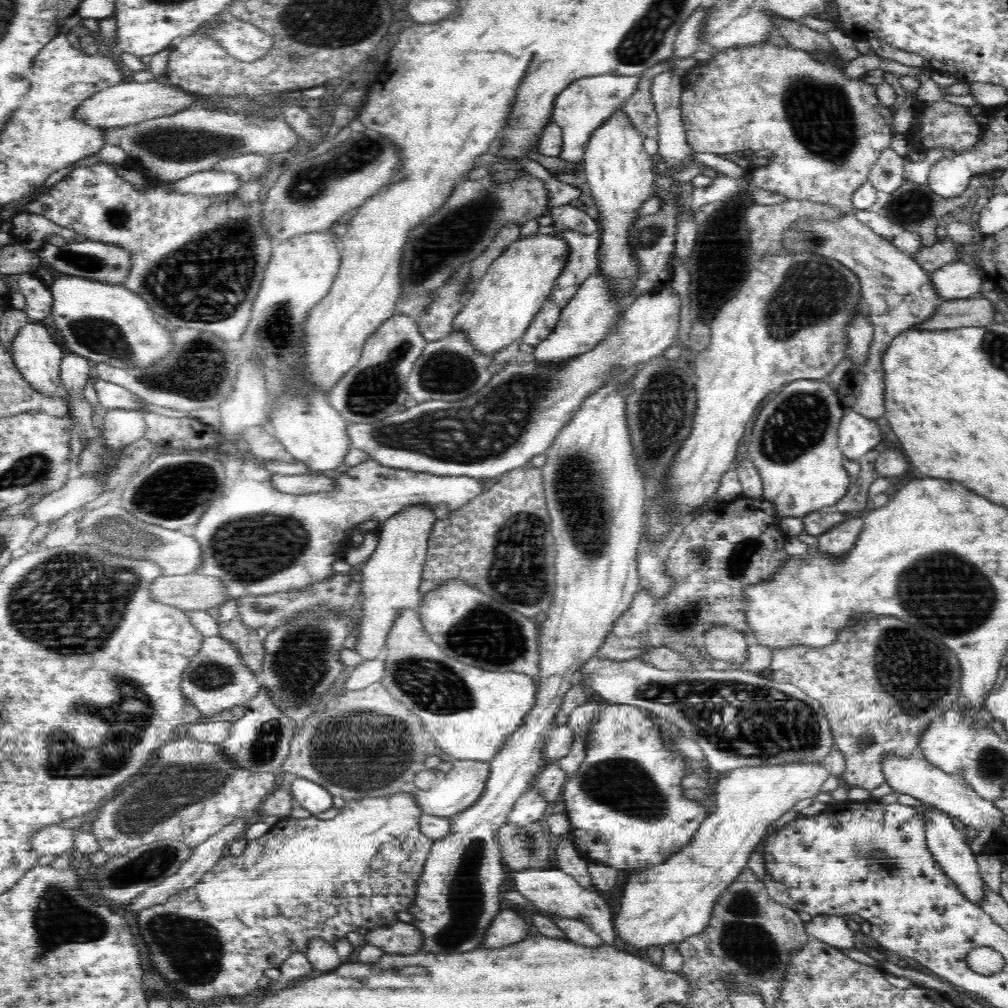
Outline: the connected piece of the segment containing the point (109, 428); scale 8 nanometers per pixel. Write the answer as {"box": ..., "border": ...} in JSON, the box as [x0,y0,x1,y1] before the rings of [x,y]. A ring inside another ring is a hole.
{"box":[101,408,147,450],"border":[[[127,408],[104,409],[105,419],[101,431],[107,448],[121,450],[124,446],[140,440],[145,435],[147,426],[144,412]]]}

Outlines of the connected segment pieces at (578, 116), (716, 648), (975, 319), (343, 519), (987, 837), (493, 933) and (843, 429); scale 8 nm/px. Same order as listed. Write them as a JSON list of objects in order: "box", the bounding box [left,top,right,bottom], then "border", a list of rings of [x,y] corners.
[{"box":[552,75,641,162],"border":[[[601,75],[590,76],[570,84],[555,101],[555,108],[552,110],[553,121],[562,129],[563,142],[562,152],[559,158],[568,162],[583,160],[585,145],[590,141],[592,134],[604,124],[623,103],[632,97],[638,89],[641,75],[635,76],[613,76]]]},{"box":[700,626,749,664],"border":[[[720,626],[704,632],[700,647],[708,659],[740,664],[746,662],[749,645],[743,631]]]},{"box":[912,297,994,330],"border":[[[983,297],[942,302],[933,315],[912,328],[920,330],[952,330],[952,328],[984,327],[994,321],[994,307]]]},{"box":[194,458,486,599],"border":[[[368,458],[334,479],[336,488],[328,492],[295,495],[276,489],[270,481],[274,474],[248,459],[222,459],[221,463],[225,468],[224,488],[220,498],[206,508],[199,518],[194,538],[202,552],[201,568],[197,568],[197,573],[222,582],[228,599],[310,589],[316,582],[337,574],[332,565],[341,558],[342,548],[351,536],[351,529],[361,522],[377,520],[377,524],[381,526],[404,507],[418,503],[428,503],[428,507],[435,511],[438,522],[452,511],[463,507],[471,498],[486,491],[483,489],[482,479],[460,475],[429,475],[425,472],[385,467],[376,462],[376,459]]]},{"box":[882,755,1004,854],"border":[[[884,755],[882,761],[885,782],[891,786],[893,792],[908,794],[924,804],[935,806],[939,810],[946,812],[950,816],[955,816],[964,827],[974,827],[978,829],[977,837],[971,842],[971,849],[978,854],[990,852],[991,836],[995,832],[1000,832],[1004,826],[1002,811],[996,808],[993,802],[984,800],[972,787],[965,786],[962,777],[948,774],[940,770],[936,765],[926,759],[909,757],[898,757],[896,755]]]},{"box":[480,907,533,949],"border":[[[502,907],[485,932],[480,947],[491,949],[511,945],[528,938],[532,933],[533,927],[522,916],[512,908]]]},{"box":[837,407,882,460],"border":[[[844,407],[837,433],[839,447],[850,460],[857,460],[859,456],[874,450],[882,440],[882,429],[875,419],[862,416],[848,407]]]}]

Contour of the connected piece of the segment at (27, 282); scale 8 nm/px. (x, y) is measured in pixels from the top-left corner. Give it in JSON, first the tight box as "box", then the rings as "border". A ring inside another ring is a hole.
{"box":[14,273,53,322],"border":[[[33,273],[18,274],[14,278],[26,300],[24,309],[31,322],[48,318],[53,303],[53,296],[49,287],[44,285]]]}

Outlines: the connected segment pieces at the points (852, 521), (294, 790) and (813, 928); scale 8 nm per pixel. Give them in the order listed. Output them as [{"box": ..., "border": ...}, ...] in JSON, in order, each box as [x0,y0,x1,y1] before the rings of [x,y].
[{"box":[818,515,864,559],"border":[[[849,515],[846,520],[828,532],[820,534],[818,538],[818,550],[820,553],[832,555],[840,559],[841,555],[850,553],[856,545],[856,540],[862,532],[864,521],[862,515]]]},{"box":[287,777,333,815],"border":[[[290,777],[287,782],[292,798],[303,806],[312,815],[317,812],[326,812],[333,806],[333,796],[319,784],[304,777]]]},{"box":[804,913,855,950],"border":[[[822,913],[804,921],[804,927],[806,927],[806,933],[812,940],[818,939],[842,950],[855,948],[855,932],[848,927],[846,921],[847,917],[845,916]]]}]

